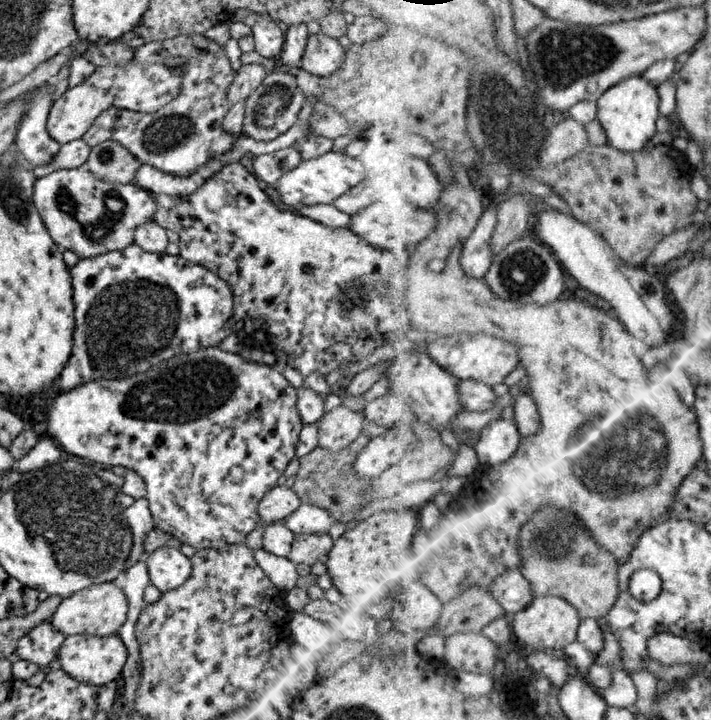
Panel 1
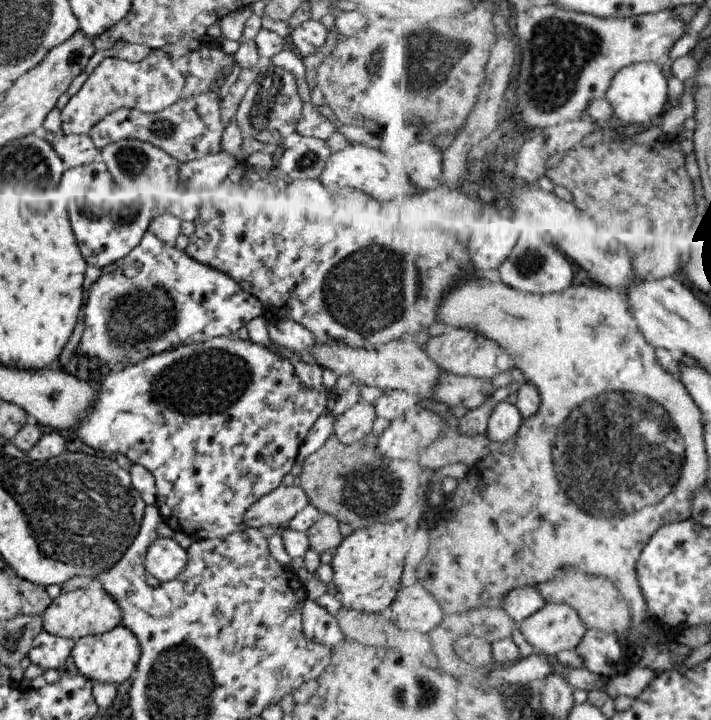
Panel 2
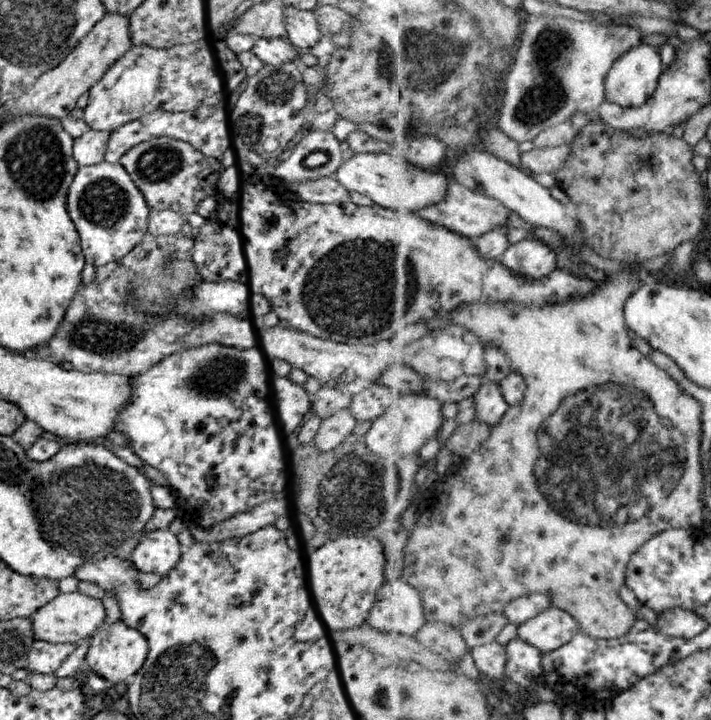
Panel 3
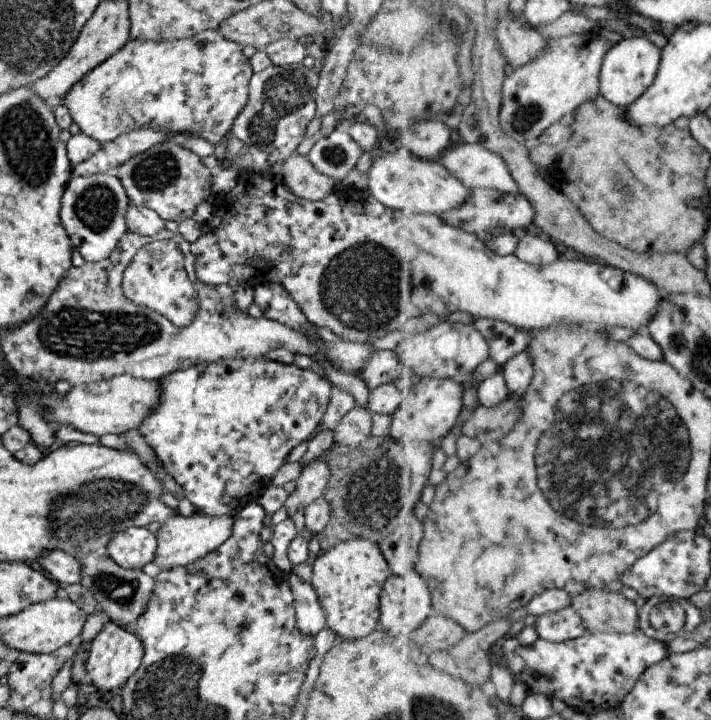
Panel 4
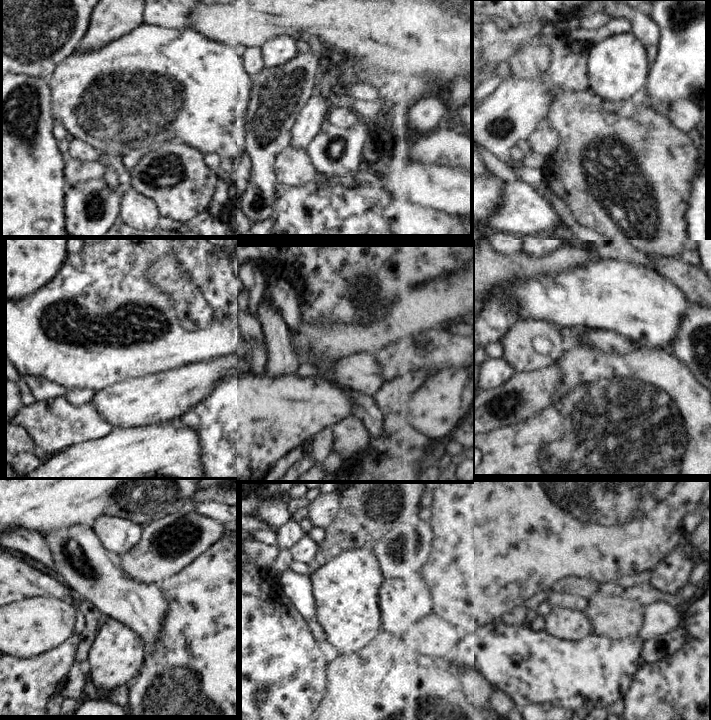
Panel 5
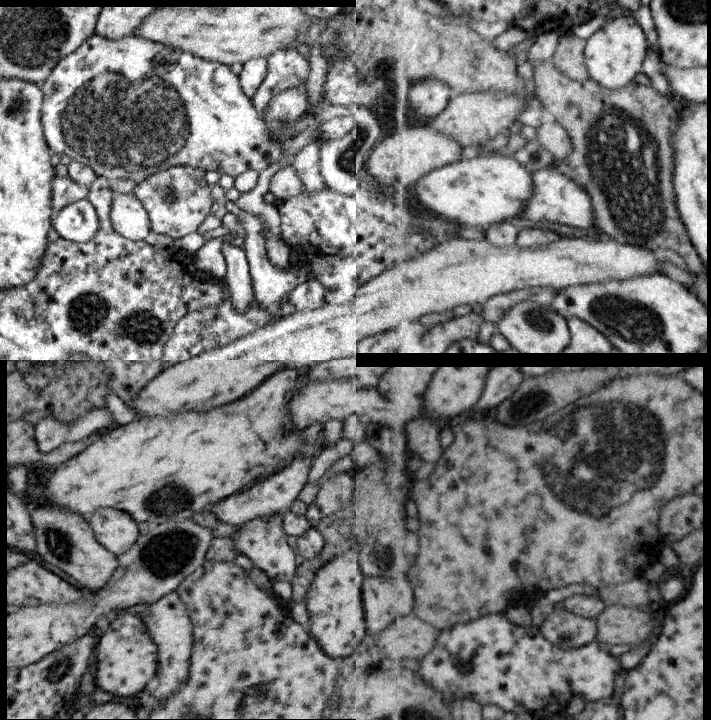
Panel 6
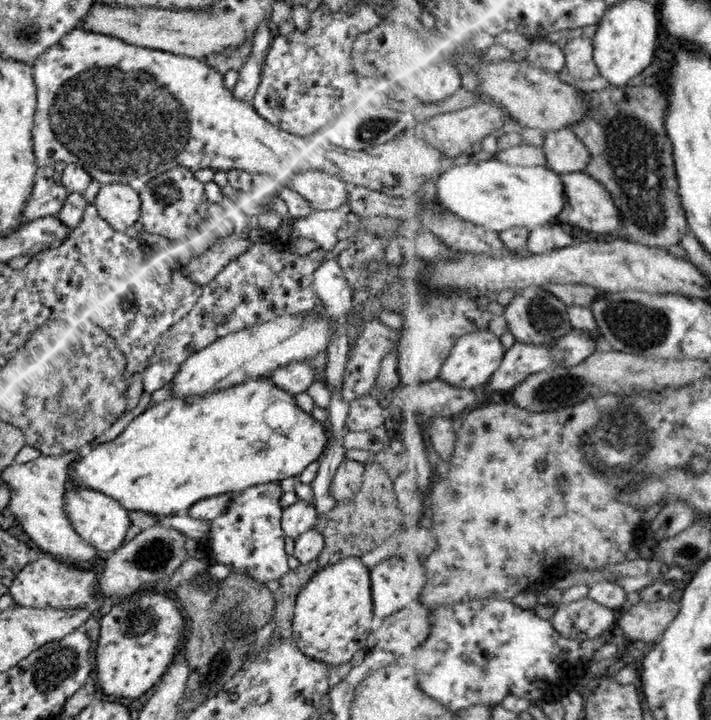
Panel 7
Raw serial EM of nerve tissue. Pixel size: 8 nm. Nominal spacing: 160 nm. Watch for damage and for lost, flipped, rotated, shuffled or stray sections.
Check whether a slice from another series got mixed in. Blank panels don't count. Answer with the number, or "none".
none

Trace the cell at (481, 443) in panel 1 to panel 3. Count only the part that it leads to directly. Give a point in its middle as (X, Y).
(492, 408)

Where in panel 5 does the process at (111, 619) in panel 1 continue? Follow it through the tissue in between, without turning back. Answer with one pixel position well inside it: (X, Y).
(26, 629)

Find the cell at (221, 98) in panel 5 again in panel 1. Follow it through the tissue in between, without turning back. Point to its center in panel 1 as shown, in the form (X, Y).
(144, 88)

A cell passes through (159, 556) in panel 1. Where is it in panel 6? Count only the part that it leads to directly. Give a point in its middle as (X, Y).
(116, 531)

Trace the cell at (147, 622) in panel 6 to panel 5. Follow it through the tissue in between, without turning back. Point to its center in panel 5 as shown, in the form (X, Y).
(94, 574)

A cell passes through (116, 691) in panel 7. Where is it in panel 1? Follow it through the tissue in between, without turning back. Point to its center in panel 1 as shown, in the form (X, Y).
(97, 661)

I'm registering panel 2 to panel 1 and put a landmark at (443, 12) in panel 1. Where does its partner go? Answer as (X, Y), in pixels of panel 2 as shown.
(443, 8)

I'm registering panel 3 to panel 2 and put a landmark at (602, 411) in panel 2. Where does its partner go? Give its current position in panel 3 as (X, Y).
(591, 412)

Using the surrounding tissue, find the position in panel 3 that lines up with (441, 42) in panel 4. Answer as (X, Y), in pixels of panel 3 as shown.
(435, 43)

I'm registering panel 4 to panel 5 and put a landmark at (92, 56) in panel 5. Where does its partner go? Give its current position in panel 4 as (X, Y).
(90, 62)

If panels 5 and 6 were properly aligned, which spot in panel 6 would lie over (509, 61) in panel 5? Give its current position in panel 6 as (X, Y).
(512, 54)

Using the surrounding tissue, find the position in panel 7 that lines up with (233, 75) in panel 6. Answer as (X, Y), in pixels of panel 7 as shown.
(228, 72)

